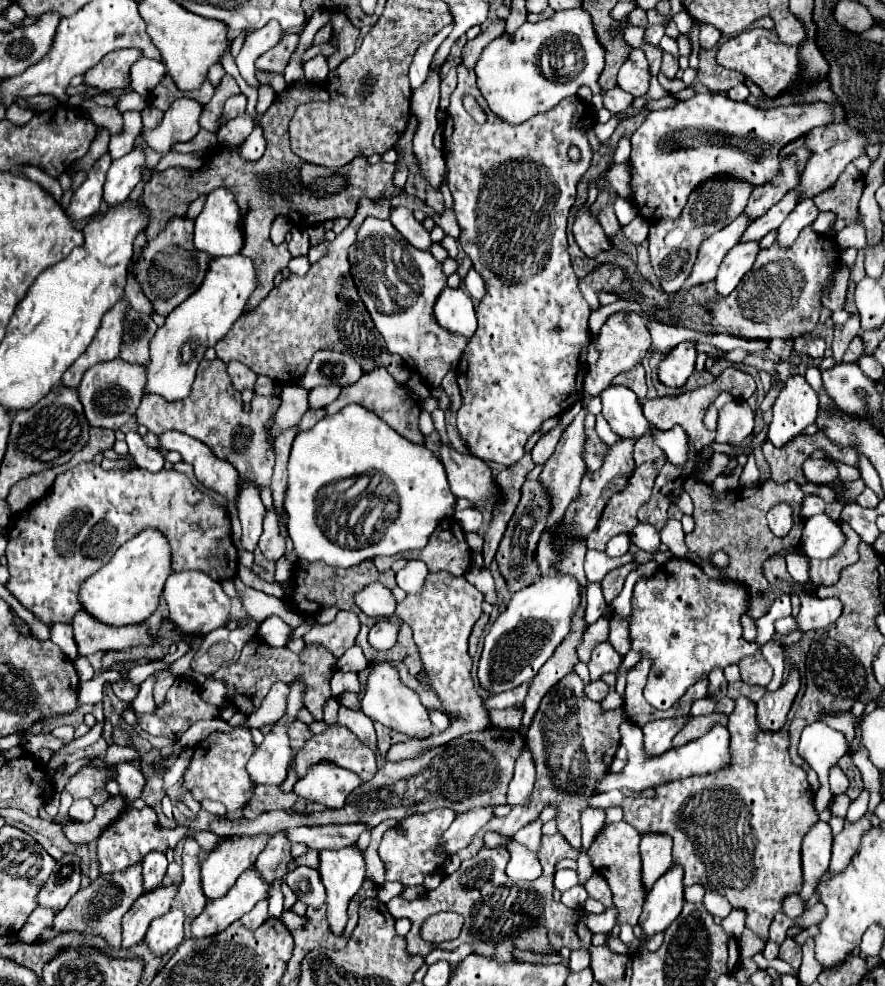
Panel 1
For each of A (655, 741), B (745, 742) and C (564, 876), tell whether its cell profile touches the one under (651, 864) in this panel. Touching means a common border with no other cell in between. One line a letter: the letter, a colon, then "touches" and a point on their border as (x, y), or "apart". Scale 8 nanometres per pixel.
A: apart
B: touches (670, 838)
C: apart

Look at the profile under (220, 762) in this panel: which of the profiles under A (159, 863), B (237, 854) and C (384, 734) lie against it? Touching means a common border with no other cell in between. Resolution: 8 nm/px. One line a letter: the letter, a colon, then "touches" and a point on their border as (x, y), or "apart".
A: apart
B: apart
C: apart

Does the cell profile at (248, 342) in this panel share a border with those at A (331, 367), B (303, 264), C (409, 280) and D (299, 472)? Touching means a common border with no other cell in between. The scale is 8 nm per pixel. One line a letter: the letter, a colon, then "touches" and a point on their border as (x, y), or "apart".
A: touches (335, 351)
B: touches (304, 273)
C: touches (361, 298)
D: apart

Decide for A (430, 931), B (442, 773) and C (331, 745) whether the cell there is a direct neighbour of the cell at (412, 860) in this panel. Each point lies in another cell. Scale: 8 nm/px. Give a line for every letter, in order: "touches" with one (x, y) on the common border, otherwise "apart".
A: apart
B: touches (429, 811)
C: apart

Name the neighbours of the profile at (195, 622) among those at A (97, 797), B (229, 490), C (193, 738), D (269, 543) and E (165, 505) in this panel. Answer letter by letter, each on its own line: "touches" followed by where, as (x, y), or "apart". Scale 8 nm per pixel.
A: apart
B: apart
C: apart
D: apart
E: touches (201, 571)

